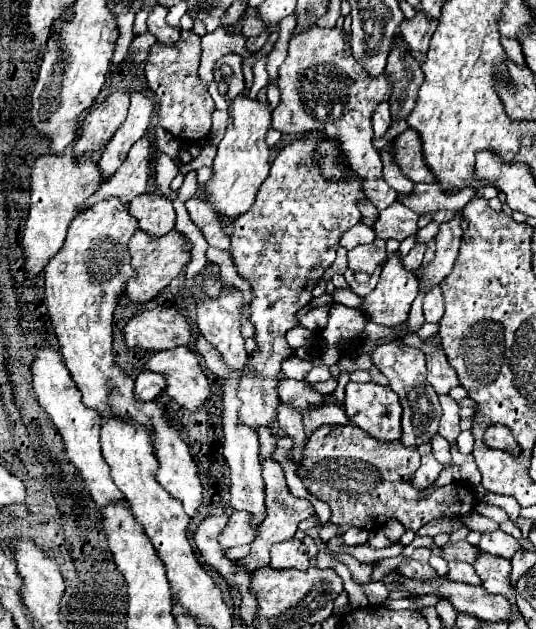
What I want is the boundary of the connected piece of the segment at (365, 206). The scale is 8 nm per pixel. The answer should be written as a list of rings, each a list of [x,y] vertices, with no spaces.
[[[359,200],[357,204],[359,204],[359,212],[361,212],[361,222],[363,222],[365,226],[373,228],[375,222],[377,222],[377,218],[379,218],[377,208],[373,208],[373,204],[371,204],[369,200]]]

